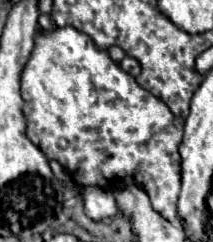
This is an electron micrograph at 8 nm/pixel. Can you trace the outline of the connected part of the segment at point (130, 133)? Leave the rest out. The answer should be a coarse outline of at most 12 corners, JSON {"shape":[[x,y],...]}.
{"shape":[[73,26],[39,28],[27,138],[177,222],[183,126]]}

